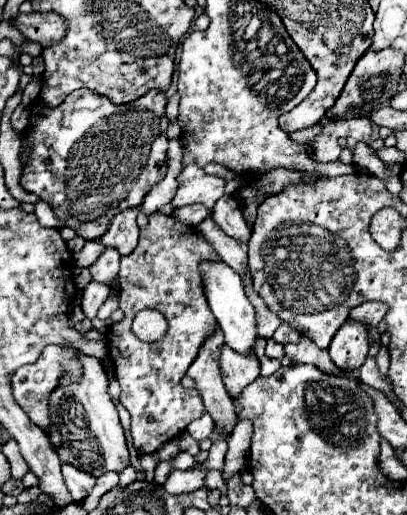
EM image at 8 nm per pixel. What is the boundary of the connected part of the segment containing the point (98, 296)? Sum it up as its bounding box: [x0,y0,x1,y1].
[82,281,110,319]

